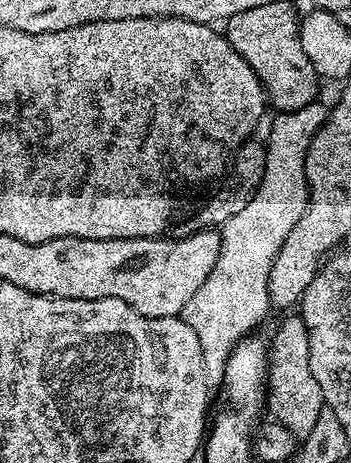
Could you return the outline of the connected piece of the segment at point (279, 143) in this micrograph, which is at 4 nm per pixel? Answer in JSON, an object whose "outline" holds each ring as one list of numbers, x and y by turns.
{"outline":[[322,103,275,116,270,134,264,137,266,166,264,179,260,179,260,191,252,195,248,207,242,208,222,225,216,267,212,267,212,275,204,279,200,291,188,299,181,311,182,320,196,331,196,339,200,339,207,386,221,386,225,382,232,351,257,330,254,328,265,319,266,312,271,312,268,273,272,271,272,263,284,239,288,239,288,231,300,223,300,215,306,210,306,152,327,116,327,106,322,106]]}

